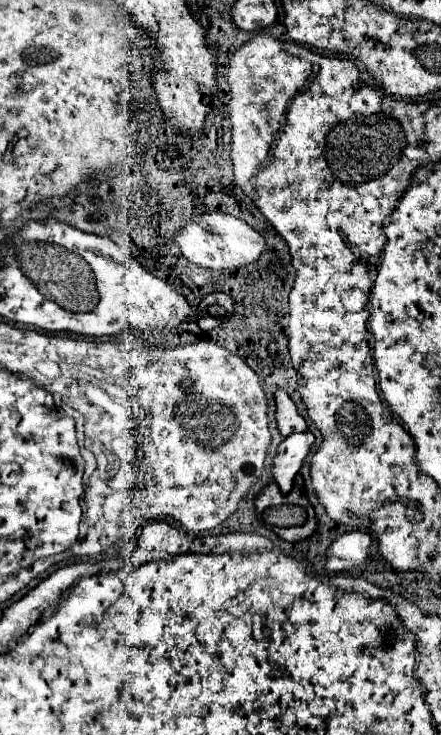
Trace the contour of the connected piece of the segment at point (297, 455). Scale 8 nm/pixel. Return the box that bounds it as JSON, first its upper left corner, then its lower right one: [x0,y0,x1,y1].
[272,431,316,493]

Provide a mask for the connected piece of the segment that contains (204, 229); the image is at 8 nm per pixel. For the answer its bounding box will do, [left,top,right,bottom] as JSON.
[176,213,266,269]

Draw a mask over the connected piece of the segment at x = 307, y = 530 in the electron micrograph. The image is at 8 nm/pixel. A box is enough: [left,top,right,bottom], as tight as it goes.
[278,503,316,541]

